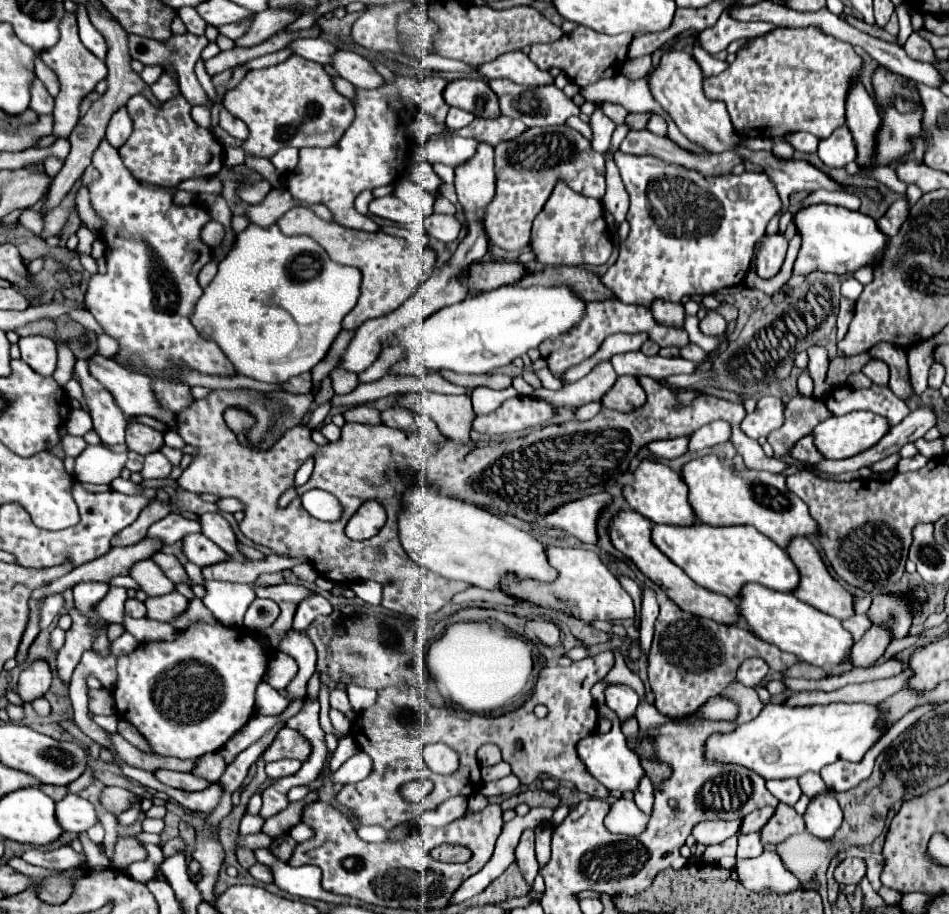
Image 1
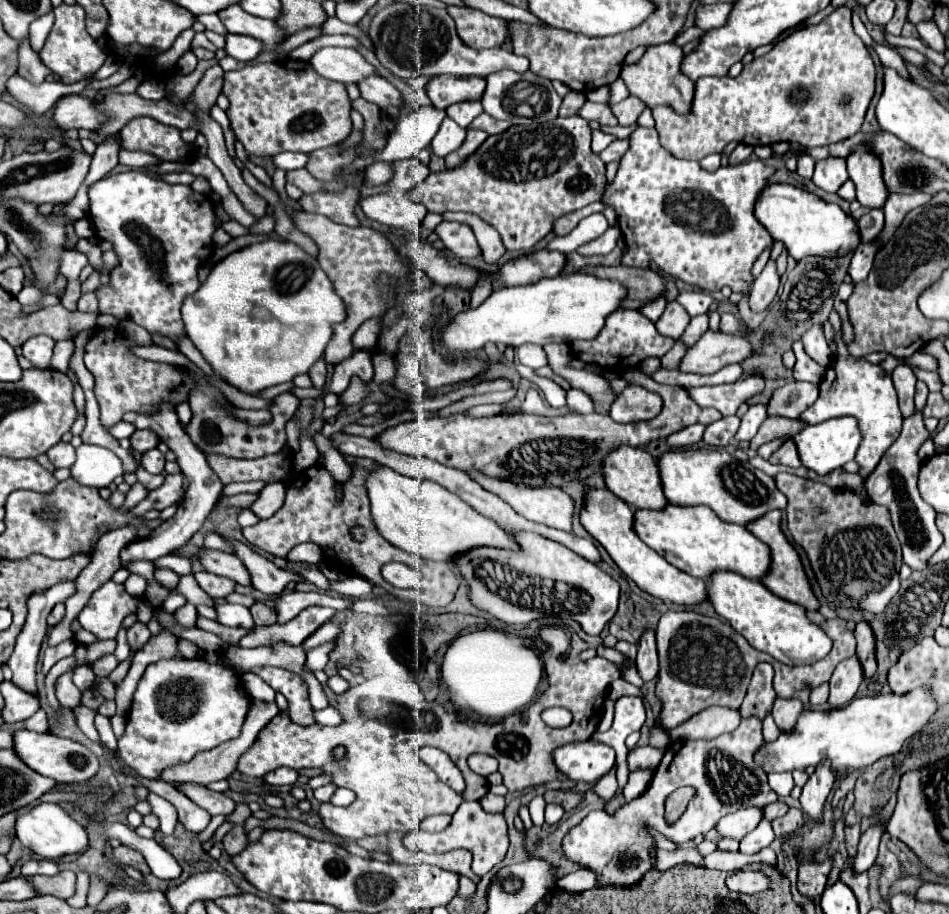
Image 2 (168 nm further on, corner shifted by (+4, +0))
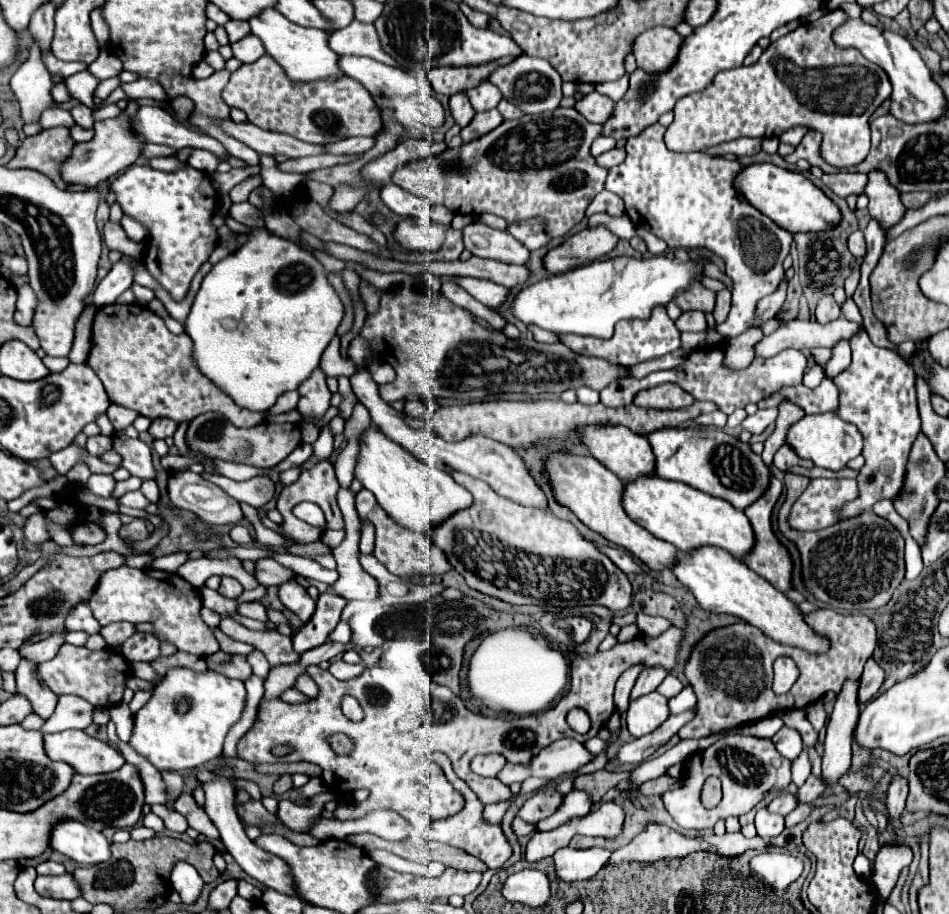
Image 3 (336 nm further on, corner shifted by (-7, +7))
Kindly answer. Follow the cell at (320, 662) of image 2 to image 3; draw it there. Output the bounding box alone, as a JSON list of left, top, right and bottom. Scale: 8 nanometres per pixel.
[329,621,351,643]

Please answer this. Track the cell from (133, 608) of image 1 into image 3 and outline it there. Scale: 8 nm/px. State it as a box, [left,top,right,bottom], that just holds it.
[123,633,159,661]

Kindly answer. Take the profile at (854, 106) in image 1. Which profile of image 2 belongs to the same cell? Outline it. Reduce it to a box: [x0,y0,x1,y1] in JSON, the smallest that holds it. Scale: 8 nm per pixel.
[846,152,888,208]

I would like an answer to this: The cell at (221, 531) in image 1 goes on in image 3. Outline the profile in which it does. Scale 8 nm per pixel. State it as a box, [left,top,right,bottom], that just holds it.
[279,579,315,623]

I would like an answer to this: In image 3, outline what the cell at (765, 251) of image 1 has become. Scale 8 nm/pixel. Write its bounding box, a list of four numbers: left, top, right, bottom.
[757,277,789,321]

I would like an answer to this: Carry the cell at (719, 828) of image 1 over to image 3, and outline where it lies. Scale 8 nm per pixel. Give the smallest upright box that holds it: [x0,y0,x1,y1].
[769,793,797,815]

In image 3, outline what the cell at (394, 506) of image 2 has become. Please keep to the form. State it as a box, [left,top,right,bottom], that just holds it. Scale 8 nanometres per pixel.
[355,429,473,533]

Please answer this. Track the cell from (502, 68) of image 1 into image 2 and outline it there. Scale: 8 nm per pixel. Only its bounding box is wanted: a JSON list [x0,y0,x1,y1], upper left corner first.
[368,2,528,78]

